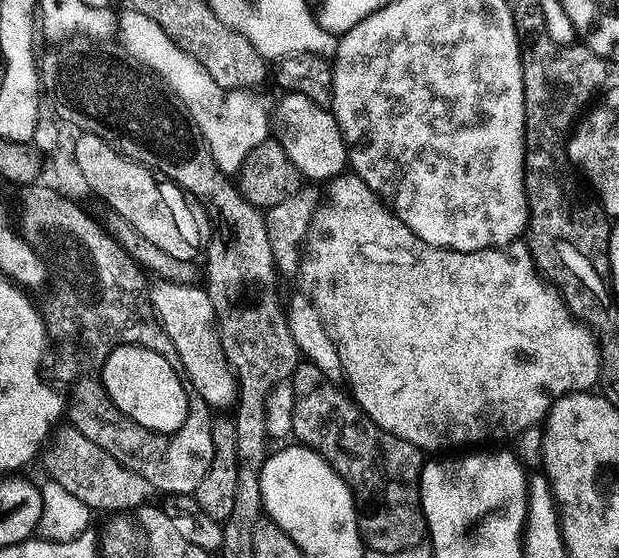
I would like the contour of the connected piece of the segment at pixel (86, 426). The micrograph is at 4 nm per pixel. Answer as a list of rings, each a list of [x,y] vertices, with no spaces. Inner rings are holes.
[[[113,403],[110,415],[73,415],[69,422],[92,445],[100,445],[104,453],[116,457],[120,465],[132,469],[132,473],[140,473],[144,481],[154,486],[155,492],[167,491],[170,495],[193,496],[194,490],[204,481],[204,473],[208,465],[212,465],[215,440],[210,432],[212,419],[202,419],[202,415],[194,415],[194,419],[186,419],[175,432],[147,431],[142,425],[126,416],[124,412],[114,415],[117,411]]]

